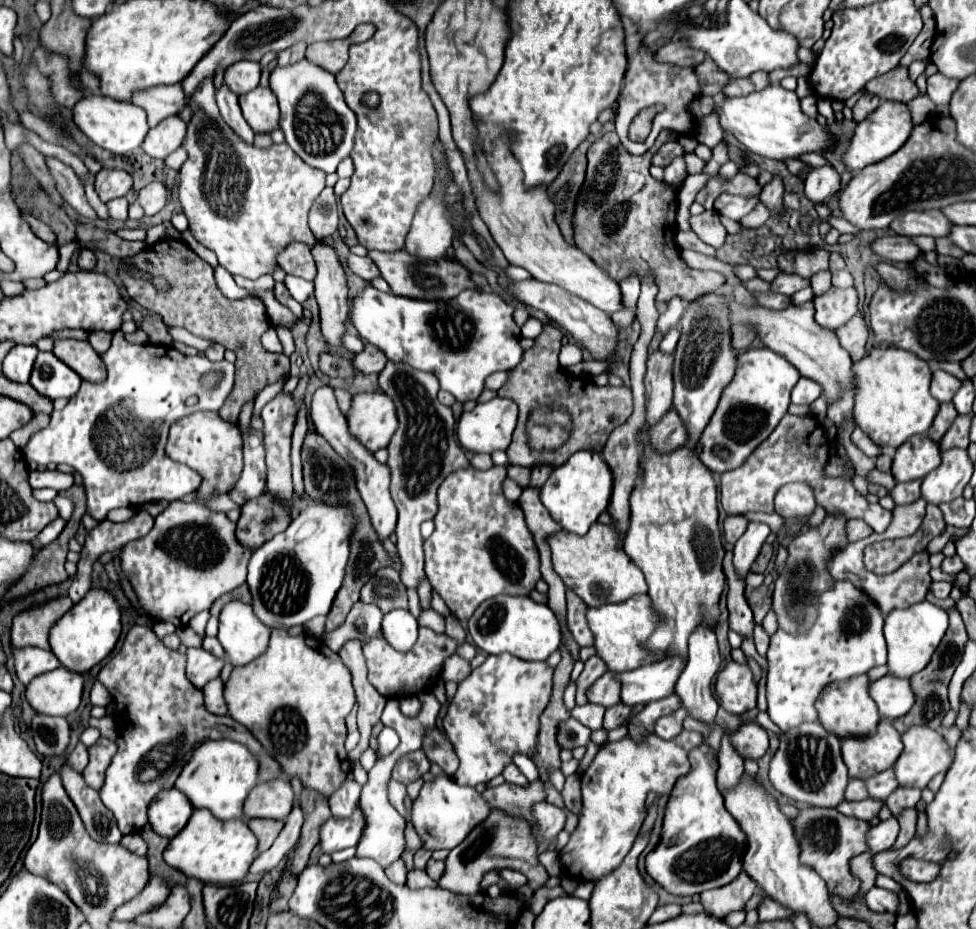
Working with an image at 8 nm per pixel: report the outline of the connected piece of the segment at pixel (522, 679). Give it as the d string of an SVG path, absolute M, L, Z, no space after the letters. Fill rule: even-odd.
M512 654L488 656L482 666L458 684L444 718L448 738L460 758L454 780L462 786L478 786L502 774L516 752L532 754L538 734L538 716L552 694L552 668L546 662L526 662Z

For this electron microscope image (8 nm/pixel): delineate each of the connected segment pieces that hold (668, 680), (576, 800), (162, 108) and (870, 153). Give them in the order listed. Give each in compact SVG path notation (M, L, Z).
M664 658L634 670L614 674L614 680L620 684L620 696L626 706L646 704L652 700L666 698L674 692L674 684L684 670L680 658Z
M578 774L566 778L566 786L564 786L564 790L562 790L562 798L564 798L564 804L566 804L574 814L580 814L582 800L580 800L580 778L578 778Z
M182 84L154 86L148 90L136 92L132 98L132 104L144 108L148 112L148 124L156 126L160 124L160 120L178 114L186 104L186 96L182 90Z
M882 102L864 122L860 122L854 130L854 136L850 140L850 146L842 158L846 170L850 174L858 174L862 168L882 162L884 158L892 156L896 150L902 148L902 144L908 140L912 132L912 118L906 108L906 104L900 102Z

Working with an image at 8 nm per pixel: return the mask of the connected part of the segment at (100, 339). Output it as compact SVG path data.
M100 330L100 332L90 332L90 334L88 334L88 342L92 344L92 348L94 348L98 354L102 354L102 352L106 352L106 350L110 348L112 334L110 334L110 332L104 332L104 330Z

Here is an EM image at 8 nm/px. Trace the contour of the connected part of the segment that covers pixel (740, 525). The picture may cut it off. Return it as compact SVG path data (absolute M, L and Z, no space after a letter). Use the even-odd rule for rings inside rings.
M728 516L724 520L724 538L730 544L736 544L736 540L746 532L748 520L744 516Z

